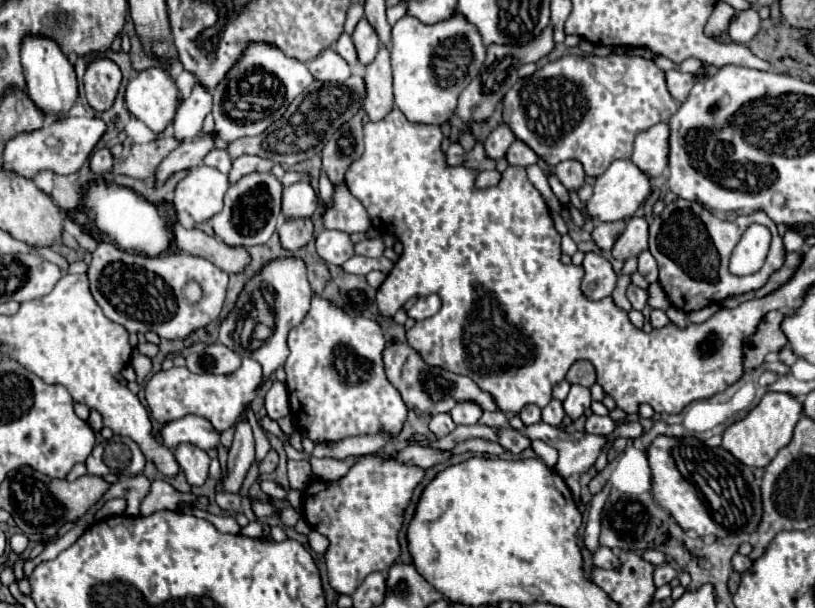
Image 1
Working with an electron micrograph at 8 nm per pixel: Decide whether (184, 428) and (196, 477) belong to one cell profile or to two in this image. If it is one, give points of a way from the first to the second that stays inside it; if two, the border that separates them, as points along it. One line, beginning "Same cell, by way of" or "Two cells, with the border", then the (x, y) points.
Two cells, with the border (174, 452), (175, 449), (177, 449), (177, 447), (182, 444), (194, 445), (195, 447), (199, 447), (199, 449), (202, 449), (203, 451), (207, 452)

